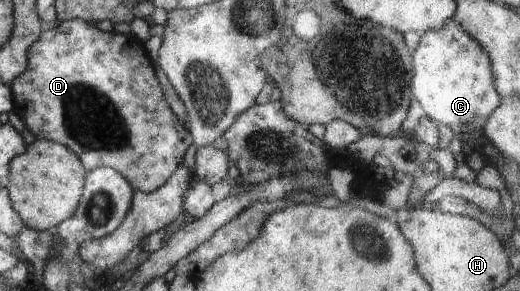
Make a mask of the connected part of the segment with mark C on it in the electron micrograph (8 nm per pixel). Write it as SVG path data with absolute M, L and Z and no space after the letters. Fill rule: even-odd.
M453 18L439 30L422 33L416 48L412 52L415 74L412 93L421 104L423 114L436 123L449 126L454 134L471 134L473 128L482 128L502 101L495 92L495 77L487 52Z

